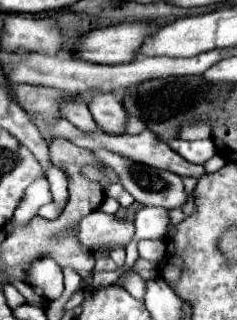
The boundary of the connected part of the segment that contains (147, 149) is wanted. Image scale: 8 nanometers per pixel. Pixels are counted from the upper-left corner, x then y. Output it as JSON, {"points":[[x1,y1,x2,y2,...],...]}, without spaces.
{"points":[[58,119,58,123,54,125,52,129,52,137,66,137,68,141,76,143,78,147,84,147,84,149,96,149,96,147,104,147,108,151,114,151,114,153,120,153,136,163,142,163,142,165,150,165,150,167,156,167,156,169,166,169,166,171,172,171,180,177,194,177,194,179,200,179,202,175,206,175,204,167,202,165,194,165,194,163,188,163,184,157,180,157,176,151,172,151,162,139,158,139,158,135,154,135,154,131,146,129,138,135,108,135,108,133,84,133,80,129,76,129,70,121,66,119]]}

